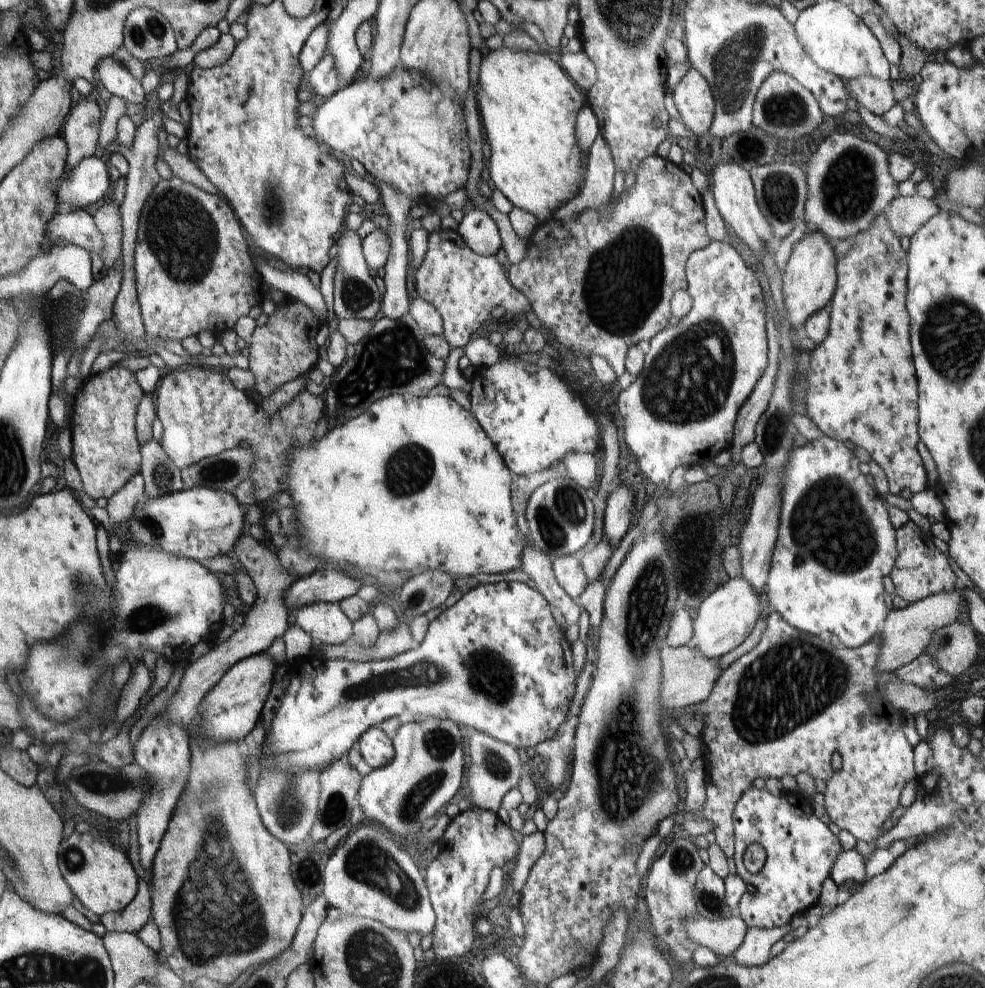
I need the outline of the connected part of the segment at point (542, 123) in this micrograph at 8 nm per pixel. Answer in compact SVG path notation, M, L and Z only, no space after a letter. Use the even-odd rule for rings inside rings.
M503 46L481 58L475 97L491 148L491 155L487 157L490 178L514 207L532 214L538 224L552 220L553 212L580 192L585 179L587 156L578 146L575 135L577 114L581 106L587 104L586 94L584 98L581 93L560 65L550 59L549 54L512 52Z

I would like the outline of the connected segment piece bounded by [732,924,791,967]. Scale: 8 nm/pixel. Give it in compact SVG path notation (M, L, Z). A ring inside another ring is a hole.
M789 924L773 929L750 927L745 934L744 942L734 952L732 960L745 967L761 967L770 960L772 944L782 940L790 930Z

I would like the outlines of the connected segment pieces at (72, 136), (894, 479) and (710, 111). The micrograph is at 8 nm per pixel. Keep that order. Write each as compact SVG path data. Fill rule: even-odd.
M89 96L81 98L70 109L62 128L62 138L67 144L65 174L75 169L82 159L90 158L98 148L100 120L104 115L94 99Z
M885 214L880 215L865 233L858 233L849 238L853 242L853 248L845 257L837 257L837 285L832 300L827 308L831 321L826 338L811 352L810 370L806 374L808 386L806 386L806 408L813 423L823 432L824 435L837 441L852 442L855 446L864 448L871 456L871 460L876 462L884 470L889 482L889 492L898 496L904 488L911 490L913 494L922 492L927 488L928 478L916 444L919 440L918 432L918 409L917 400L917 378L914 370L913 354L911 348L911 338L909 333L910 317L907 311L907 251L900 246L900 239L890 230L888 219Z
M696 69L690 70L673 89L675 106L681 122L694 132L695 138L703 138L709 132L715 109L710 85Z

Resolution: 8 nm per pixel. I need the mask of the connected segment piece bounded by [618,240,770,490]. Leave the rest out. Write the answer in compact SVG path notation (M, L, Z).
M712 240L708 246L690 254L685 264L685 273L688 283L686 291L693 300L690 312L684 315L684 318L681 318L677 324L669 325L649 340L650 348L645 354L642 372L627 389L620 392L618 401L619 412L624 418L625 424L621 436L627 444L627 450L630 450L632 456L638 461L639 469L658 486L659 490L668 486L671 474L678 466L691 467L696 464L707 464L713 462L720 451L729 450L733 443L733 432L740 407L747 401L768 366L766 329L770 325L764 317L766 303L764 303L762 287L760 287L754 271L748 268L736 249L727 240Z

